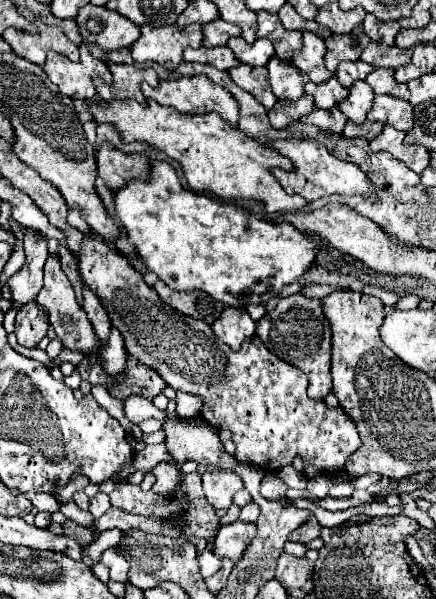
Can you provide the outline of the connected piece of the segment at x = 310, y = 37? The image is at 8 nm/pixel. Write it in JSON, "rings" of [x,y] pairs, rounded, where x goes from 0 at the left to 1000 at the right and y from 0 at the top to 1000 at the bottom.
{"rings":[[[697,53],[697,80],[674,90],[670,107],[688,120],[702,120],[720,140],[739,140],[766,127],[743,110],[743,90],[748,90],[743,67],[729,63],[720,53]]]}

